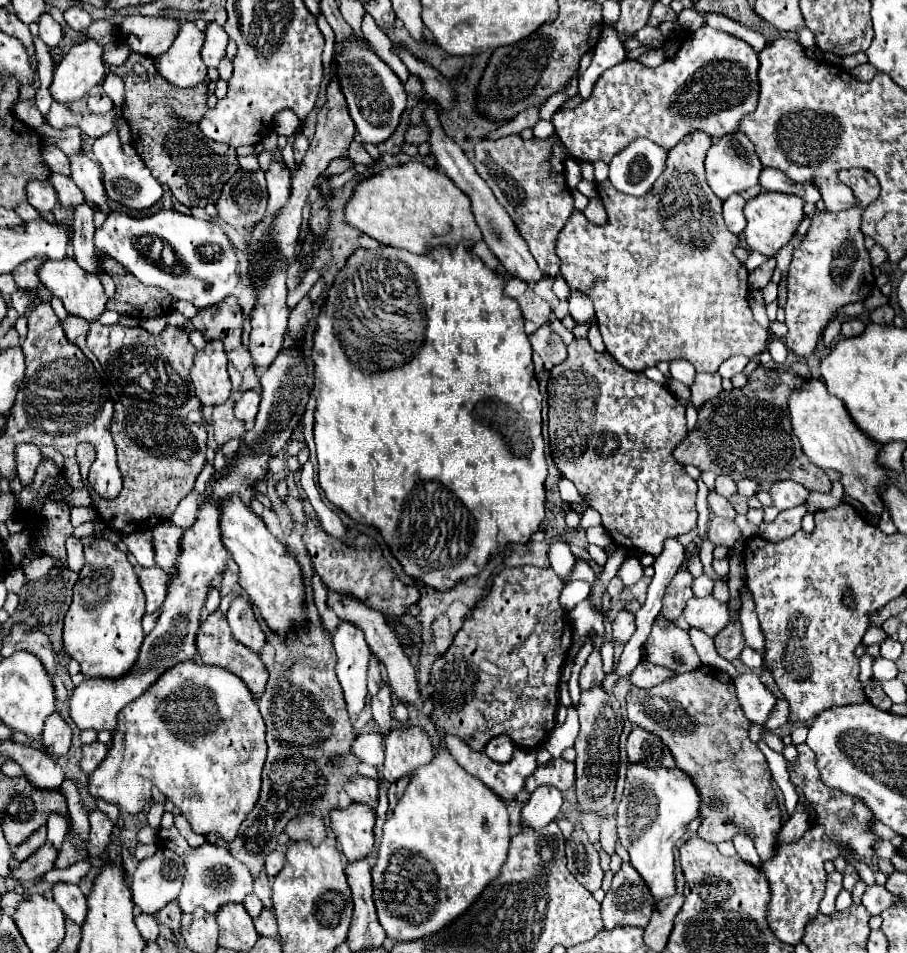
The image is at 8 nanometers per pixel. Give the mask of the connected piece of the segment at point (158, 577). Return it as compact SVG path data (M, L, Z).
M158 567L140 571L140 585L146 595L146 613L154 613L162 605L166 597L166 581L168 581L166 573Z

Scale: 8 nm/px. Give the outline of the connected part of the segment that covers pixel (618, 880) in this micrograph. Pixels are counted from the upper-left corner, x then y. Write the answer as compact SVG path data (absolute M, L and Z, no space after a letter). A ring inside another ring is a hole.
M622 863L622 869L614 875L612 887L602 901L602 921L604 929L614 929L622 925L646 927L654 911L654 899L646 889L646 883L630 867Z

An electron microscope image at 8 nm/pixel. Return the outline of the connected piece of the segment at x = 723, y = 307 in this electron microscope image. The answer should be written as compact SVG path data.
M694 131L690 135L686 135L674 149L668 151L668 159L666 159L666 169L662 171L662 175L658 177L658 181L654 183L654 189L650 193L646 193L646 197L638 197L632 199L630 195L618 193L618 189L614 189L610 185L610 181L602 181L598 183L598 195L604 199L604 207L608 213L608 223L606 225L594 225L590 221L586 221L584 213L576 209L574 215L570 215L568 223L564 225L564 229L560 231L558 237L558 255L562 261L562 269L560 275L566 279L566 283L570 285L570 289L578 289L580 293L586 293L586 297L592 299L594 303L594 311L596 311L596 323L602 331L602 339L606 345L606 351L626 369L636 371L636 373L644 373L648 367L656 367L660 361L676 361L678 357L690 361L694 365L694 369L698 373L714 373L718 371L718 367L730 359L732 355L748 355L754 357L758 353L762 353L766 349L766 341L768 341L768 329L760 327L754 317L752 311L748 307L748 271L746 267L734 257L734 249L738 247L738 237L734 233L730 233L724 225L724 217L722 217L722 199L714 197L714 191L710 189L710 185L706 185L706 169L704 169L704 157L708 153L712 145L712 137L708 133L702 131Z

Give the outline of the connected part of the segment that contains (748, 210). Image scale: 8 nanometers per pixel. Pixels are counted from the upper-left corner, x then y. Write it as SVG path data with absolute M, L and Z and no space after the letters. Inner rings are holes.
M762 191L756 197L746 201L744 215L748 221L744 235L746 235L746 243L748 243L750 251L758 251L768 257L774 257L778 253L778 249L784 247L794 237L794 231L798 229L800 221L804 219L804 201L794 195Z

